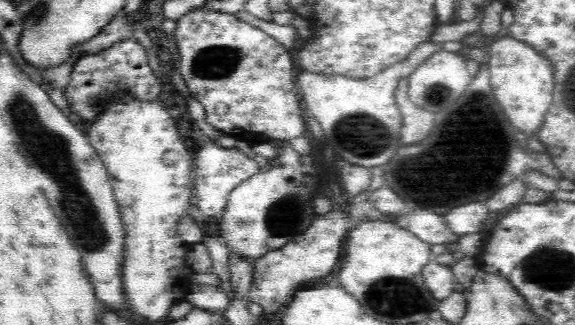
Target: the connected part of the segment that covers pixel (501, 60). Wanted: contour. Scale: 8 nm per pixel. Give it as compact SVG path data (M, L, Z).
M509 35L499 38L487 48L492 93L504 110L507 120L522 133L535 135L544 123L553 102L555 90L554 65L540 50Z

